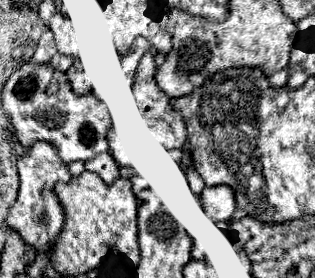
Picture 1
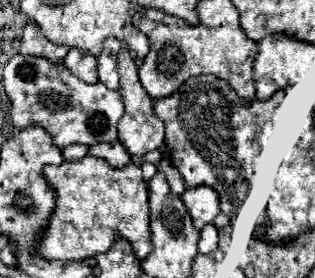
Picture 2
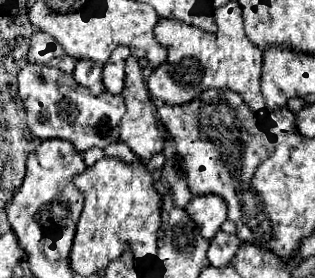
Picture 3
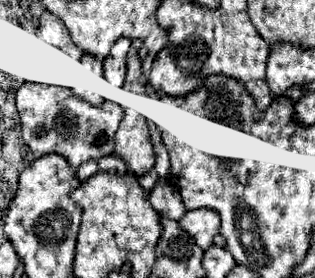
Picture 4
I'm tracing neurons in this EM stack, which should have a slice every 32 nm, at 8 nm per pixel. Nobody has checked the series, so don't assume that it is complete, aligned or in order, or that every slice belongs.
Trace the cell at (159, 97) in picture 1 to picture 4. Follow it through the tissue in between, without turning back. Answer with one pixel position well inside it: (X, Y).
(132, 141)

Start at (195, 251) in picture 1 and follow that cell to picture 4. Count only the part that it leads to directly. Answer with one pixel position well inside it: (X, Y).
(217, 263)

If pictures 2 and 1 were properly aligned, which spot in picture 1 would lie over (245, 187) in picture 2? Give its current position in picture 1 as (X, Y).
(262, 182)

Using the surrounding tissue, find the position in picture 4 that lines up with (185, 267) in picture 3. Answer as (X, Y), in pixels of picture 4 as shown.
(181, 274)

